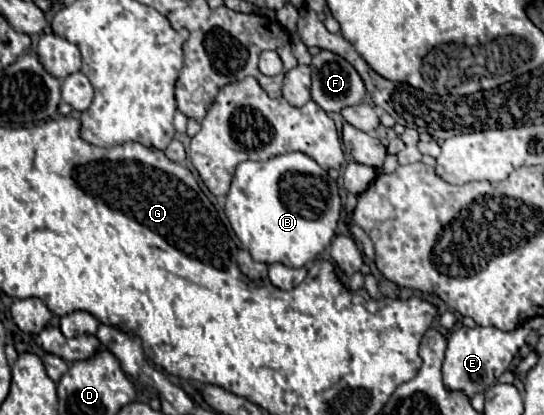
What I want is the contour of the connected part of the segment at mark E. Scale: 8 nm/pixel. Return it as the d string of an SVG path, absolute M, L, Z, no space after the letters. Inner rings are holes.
M475 327L475 329L455 329L449 337L449 345L443 359L443 385L449 391L461 391L465 397L473 397L475 393L487 391L487 387L495 385L497 377L501 377L507 369L511 369L511 361L525 343L525 329L519 327L515 331L503 333L495 327Z

